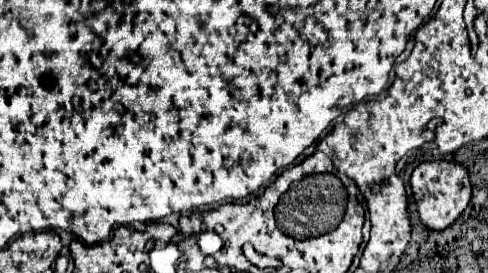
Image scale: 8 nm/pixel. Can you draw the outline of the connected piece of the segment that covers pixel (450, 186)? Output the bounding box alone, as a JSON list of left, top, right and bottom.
[411,160,471,230]

